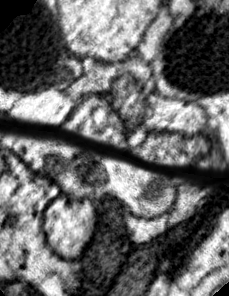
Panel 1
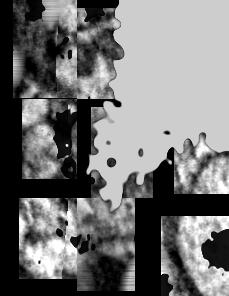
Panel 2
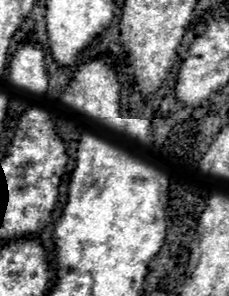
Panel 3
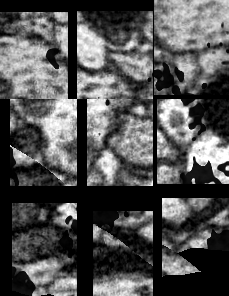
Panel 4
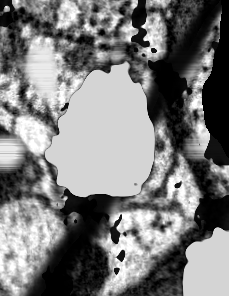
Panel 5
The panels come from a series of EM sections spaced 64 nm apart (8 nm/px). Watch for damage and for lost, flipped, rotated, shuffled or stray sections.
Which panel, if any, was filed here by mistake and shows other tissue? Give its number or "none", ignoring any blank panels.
3

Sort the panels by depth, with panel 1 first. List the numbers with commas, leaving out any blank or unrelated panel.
1, 4, 5, 2

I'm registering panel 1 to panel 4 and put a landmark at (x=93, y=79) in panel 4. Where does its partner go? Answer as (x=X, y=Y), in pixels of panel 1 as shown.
(x=74, y=122)

